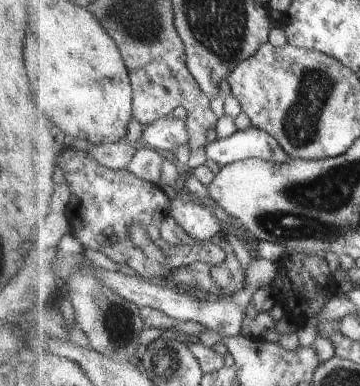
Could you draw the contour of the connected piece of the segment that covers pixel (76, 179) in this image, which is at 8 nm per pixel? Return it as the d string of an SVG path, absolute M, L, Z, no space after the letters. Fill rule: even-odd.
M68 146L58 157L61 180L70 189L69 199L59 207L58 221L66 228L71 246L100 251L115 263L128 265L145 278L167 282L166 277L175 268L204 262L211 266L225 263L226 251L210 241L194 245L170 245L161 234L164 217L169 216L171 200L157 184L142 179L128 170L113 170L100 165L89 152ZM140 221L150 239L168 255L164 263L152 261L132 239L130 227Z

